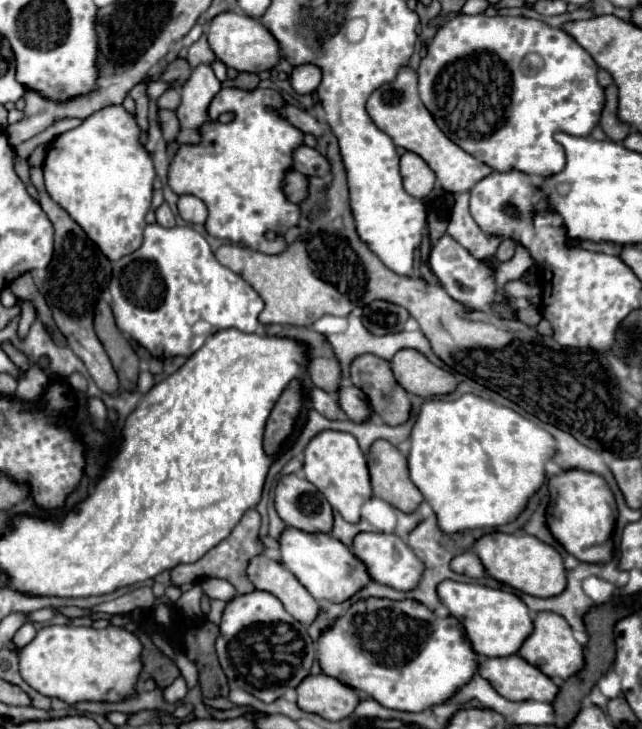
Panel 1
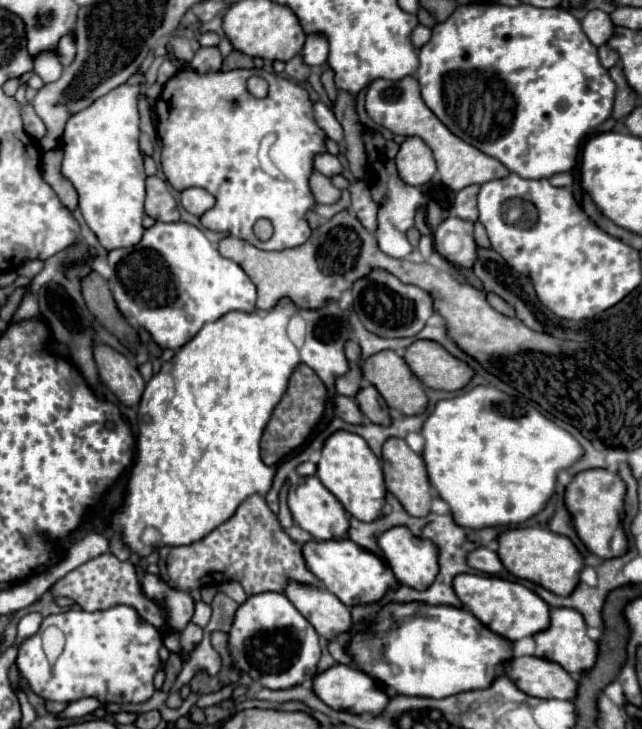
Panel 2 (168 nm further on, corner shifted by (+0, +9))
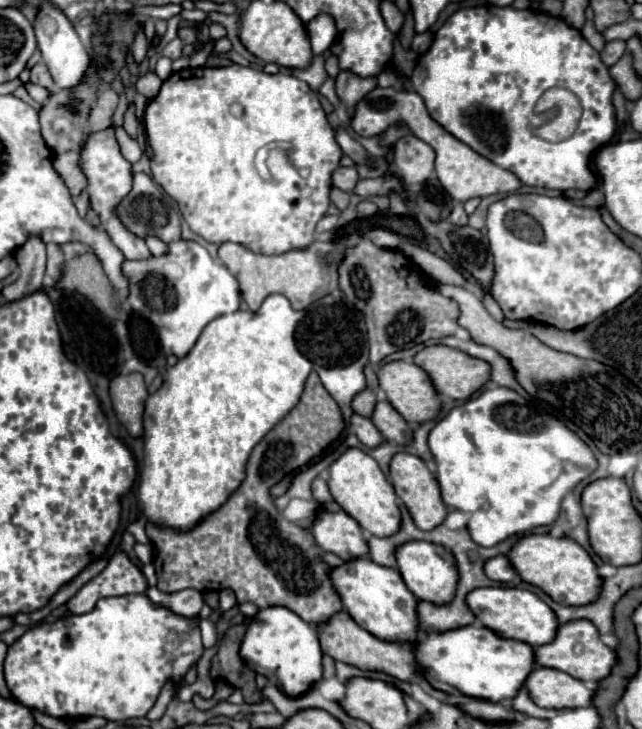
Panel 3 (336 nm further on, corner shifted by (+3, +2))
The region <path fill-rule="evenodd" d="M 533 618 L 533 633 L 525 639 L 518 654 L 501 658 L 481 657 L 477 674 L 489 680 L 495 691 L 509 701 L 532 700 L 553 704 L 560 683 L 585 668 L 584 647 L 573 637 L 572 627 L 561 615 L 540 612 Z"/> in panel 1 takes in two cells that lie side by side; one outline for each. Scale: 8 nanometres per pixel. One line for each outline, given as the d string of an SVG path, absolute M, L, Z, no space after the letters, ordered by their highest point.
M540 612L533 615L533 618L533 633L525 639L518 655L558 683L565 682L582 671L585 668L584 647L573 637L573 629L566 619L552 612Z
M518 654L501 658L481 657L478 663L477 674L489 680L490 685L494 687L495 691L509 701L520 702L532 700L553 704L557 694L559 694L560 683L550 679L548 675L545 675L534 665L527 663Z

